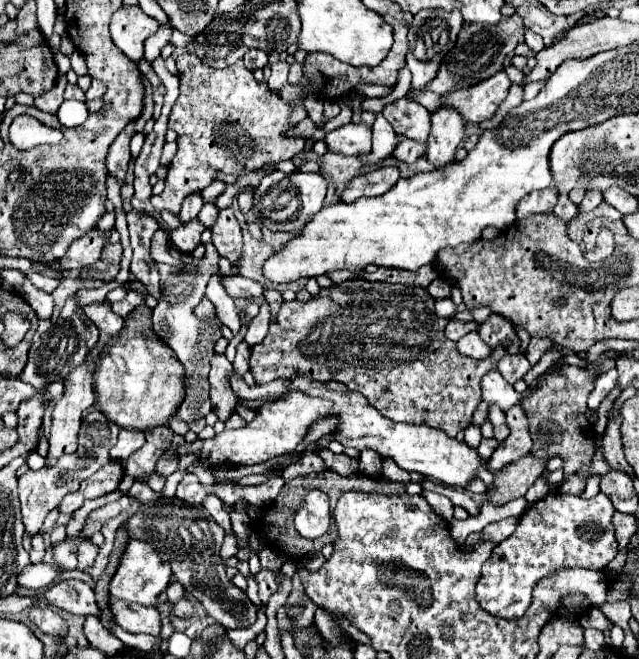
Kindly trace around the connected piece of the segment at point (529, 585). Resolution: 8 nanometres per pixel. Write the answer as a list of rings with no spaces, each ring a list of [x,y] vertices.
[[[559,491],[535,501],[521,513],[511,537],[495,545],[493,555],[483,563],[475,587],[475,599],[483,611],[501,619],[519,619],[533,601],[533,587],[547,575],[565,567],[583,567],[603,571],[617,555],[615,527],[611,523],[615,509],[603,493],[593,499],[563,495]]]

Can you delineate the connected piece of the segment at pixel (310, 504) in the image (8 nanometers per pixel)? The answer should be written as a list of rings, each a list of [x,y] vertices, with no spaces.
[[[317,489],[309,491],[303,503],[297,507],[295,529],[307,539],[317,539],[327,533],[331,521],[333,519],[329,513],[329,497]]]

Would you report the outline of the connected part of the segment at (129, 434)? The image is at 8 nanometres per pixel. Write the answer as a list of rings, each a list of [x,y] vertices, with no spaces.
[[[121,429],[119,433],[119,441],[111,447],[109,455],[111,455],[111,461],[119,461],[123,463],[133,451],[141,449],[145,443],[145,435],[141,431],[127,431],[127,429]]]

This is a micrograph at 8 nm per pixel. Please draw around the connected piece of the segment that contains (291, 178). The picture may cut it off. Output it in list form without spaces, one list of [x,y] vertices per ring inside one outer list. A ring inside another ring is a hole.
[[[275,171],[263,177],[261,185],[255,189],[253,213],[263,227],[269,231],[301,231],[301,227],[323,207],[327,193],[327,181],[319,173],[283,173]],[[291,183],[291,187],[289,187]]]

